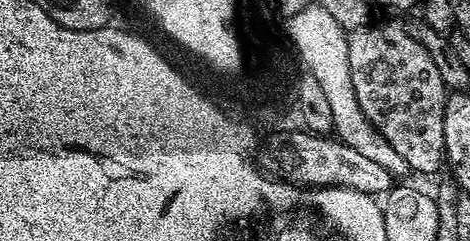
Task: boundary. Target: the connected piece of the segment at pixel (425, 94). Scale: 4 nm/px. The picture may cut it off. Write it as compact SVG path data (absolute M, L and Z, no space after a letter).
M389 20L386 24L381 24L378 28L374 26L361 27L348 33L349 41L347 42L347 62L350 66L351 86L355 88L355 98L359 100L359 106L363 110L363 114L367 114L367 118L375 126L375 130L379 130L379 134L383 134L383 138L387 138L387 142L391 142L391 147L395 149L395 154L399 154L403 158L403 162L407 162L407 166L414 173L416 172L437 172L443 168L445 160L445 139L443 138L443 110L445 109L445 98L447 89L442 78L439 76L439 70L435 66L435 62L428 56L427 50L423 48L415 40L409 30L397 20Z

